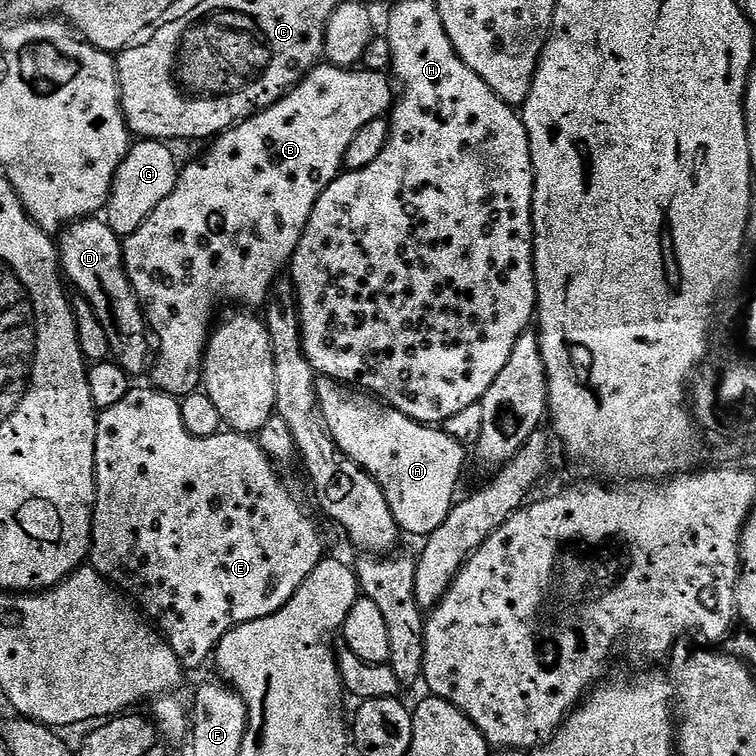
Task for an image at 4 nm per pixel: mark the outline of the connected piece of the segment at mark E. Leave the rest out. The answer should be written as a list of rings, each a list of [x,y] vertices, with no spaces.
[[[155,386],[129,387],[122,402],[103,409],[96,421],[96,501],[92,507],[92,546],[90,564],[109,584],[115,586],[125,597],[138,605],[139,611],[158,629],[164,641],[174,650],[185,669],[200,668],[209,663],[218,643],[231,628],[258,618],[274,614],[306,582],[306,578],[325,559],[324,540],[316,524],[304,513],[304,508],[292,497],[292,492],[280,481],[277,465],[263,452],[251,435],[231,430],[221,430],[215,436],[198,438],[186,430],[182,422],[180,400],[160,391]]]

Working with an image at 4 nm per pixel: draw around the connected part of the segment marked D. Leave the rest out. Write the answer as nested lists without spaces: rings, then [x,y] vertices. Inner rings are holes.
[[[89,218],[86,220],[78,220],[68,225],[63,232],[59,233],[58,236],[58,251],[60,254],[60,267],[62,269],[63,275],[66,277],[67,283],[72,284],[74,287],[80,291],[79,295],[88,303],[88,305],[94,310],[94,314],[98,318],[98,322],[102,322],[102,330],[106,330],[106,338],[110,338],[110,356],[115,363],[118,363],[122,366],[122,370],[126,370],[130,374],[136,374],[149,367],[150,356],[148,360],[148,336],[150,340],[150,329],[148,327],[147,321],[144,318],[143,309],[140,307],[139,301],[136,298],[136,295],[132,292],[132,287],[128,281],[128,275],[124,270],[124,253],[122,249],[122,240],[121,237],[114,234],[114,230],[109,224],[107,224],[103,219],[100,218]]]

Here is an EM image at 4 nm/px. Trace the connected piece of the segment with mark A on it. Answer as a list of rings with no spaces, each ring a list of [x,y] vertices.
[[[317,379],[316,402],[332,441],[348,455],[349,460],[364,469],[374,482],[378,482],[401,533],[408,535],[409,532],[412,536],[427,538],[431,532],[438,530],[438,526],[442,526],[442,522],[446,522],[457,499],[456,487],[460,484],[460,474],[464,470],[464,448],[454,437],[440,432],[444,430],[439,427],[419,424],[397,408],[390,408],[379,399],[353,390],[338,380]]]

